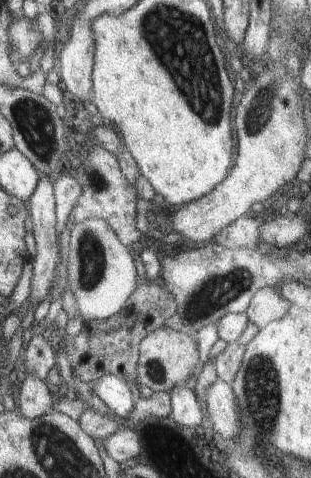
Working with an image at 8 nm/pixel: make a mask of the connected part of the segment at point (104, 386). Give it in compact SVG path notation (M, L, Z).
M109 374L101 375L93 384L93 392L105 402L111 413L122 421L129 416L135 400L126 381Z

